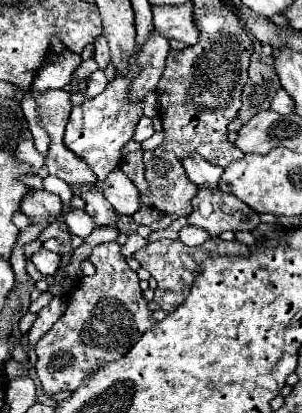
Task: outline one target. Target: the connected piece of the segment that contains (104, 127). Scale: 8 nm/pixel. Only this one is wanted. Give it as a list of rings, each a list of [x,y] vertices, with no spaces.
[[[137,54],[129,60],[129,74],[127,76],[115,76],[113,82],[107,84],[105,92],[95,96],[93,100],[85,100],[81,106],[75,106],[71,110],[67,128],[65,128],[65,146],[73,150],[79,158],[83,158],[89,168],[95,172],[97,180],[105,180],[111,170],[115,170],[121,162],[121,148],[131,140],[133,130],[139,122],[141,106],[143,102],[127,102],[127,88],[137,72]]]

